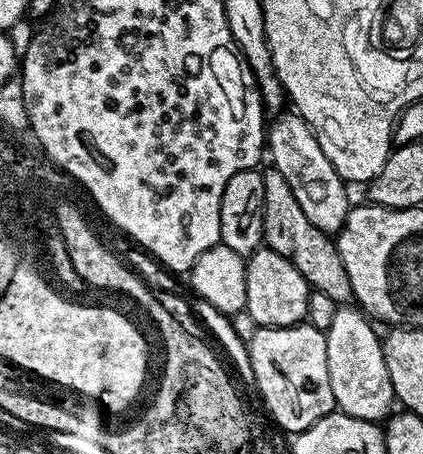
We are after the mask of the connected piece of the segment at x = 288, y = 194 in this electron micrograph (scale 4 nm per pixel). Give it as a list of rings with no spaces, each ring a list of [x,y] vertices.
[[[273,166],[263,169],[264,186],[266,188],[262,197],[262,230],[264,231],[264,244],[270,250],[282,254],[302,274],[309,289],[321,292],[334,298],[337,306],[344,306],[353,299],[350,286],[350,274],[346,274],[346,266],[342,266],[342,258],[336,249],[336,241],[327,232],[323,232],[306,218],[305,211],[298,206],[289,183]]]

